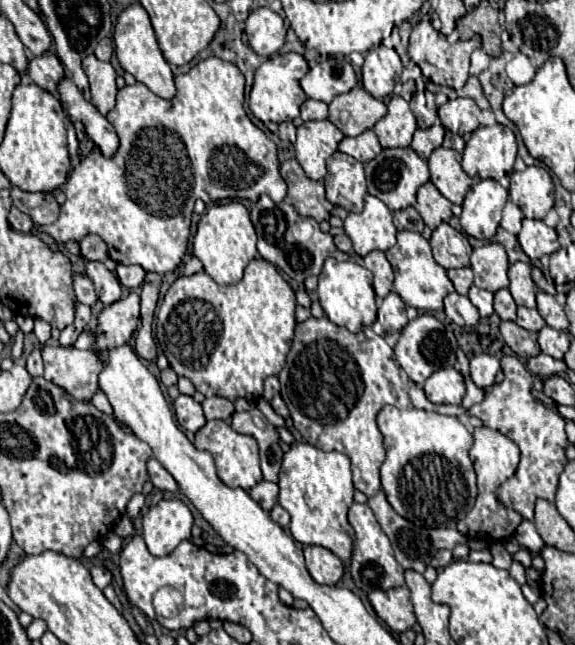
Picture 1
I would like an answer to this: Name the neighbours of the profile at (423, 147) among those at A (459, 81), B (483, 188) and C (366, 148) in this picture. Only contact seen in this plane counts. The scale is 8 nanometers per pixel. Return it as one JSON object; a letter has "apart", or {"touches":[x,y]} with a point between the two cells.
{"A":"apart","B":"apart","C":"apart"}

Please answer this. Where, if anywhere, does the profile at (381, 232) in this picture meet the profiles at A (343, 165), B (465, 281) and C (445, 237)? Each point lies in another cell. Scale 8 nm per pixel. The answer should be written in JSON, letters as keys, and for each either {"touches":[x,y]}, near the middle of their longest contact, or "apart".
{"A":{"touches":[362,208]},"B":"apart","C":"apart"}

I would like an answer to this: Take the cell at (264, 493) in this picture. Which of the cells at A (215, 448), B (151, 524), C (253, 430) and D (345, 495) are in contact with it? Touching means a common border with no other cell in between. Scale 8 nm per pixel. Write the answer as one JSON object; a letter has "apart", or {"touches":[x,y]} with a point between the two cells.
{"A":{"touches":[254,486]},"B":"apart","C":{"touches":[269,481]},"D":{"touches":[278,493]}}

